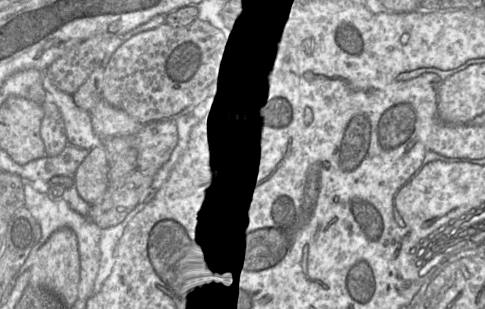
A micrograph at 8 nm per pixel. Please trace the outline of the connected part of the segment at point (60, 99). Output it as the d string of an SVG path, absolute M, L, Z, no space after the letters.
M42 72L42 85L61 112L68 143L88 150L101 146L102 139L93 129L90 112L80 109L72 95L56 88L46 72Z

